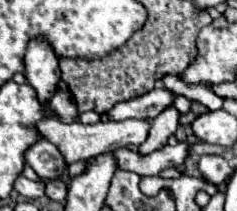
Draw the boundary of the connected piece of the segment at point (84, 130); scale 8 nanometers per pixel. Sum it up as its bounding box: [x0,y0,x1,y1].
[37,118,151,164]

